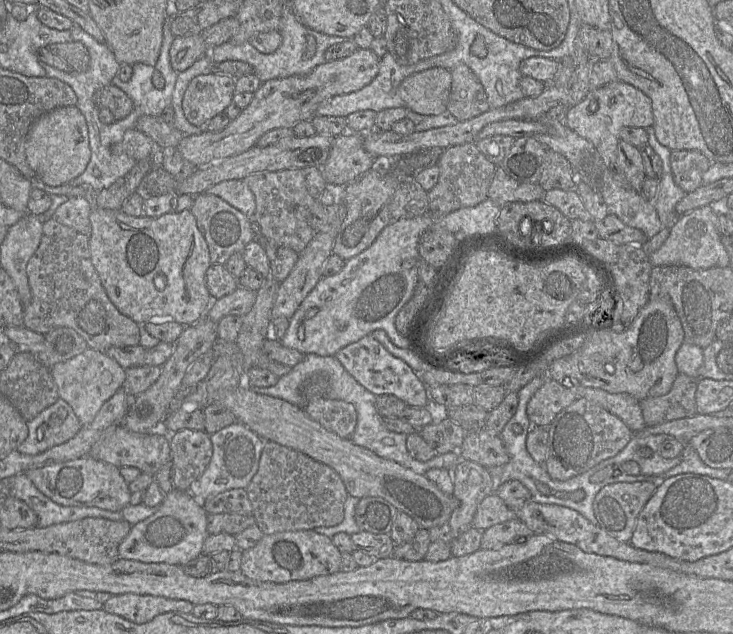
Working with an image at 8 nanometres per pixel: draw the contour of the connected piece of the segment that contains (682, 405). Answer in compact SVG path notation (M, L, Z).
M679 373L668 393L639 401L645 424L654 426L695 415L697 382L698 379Z

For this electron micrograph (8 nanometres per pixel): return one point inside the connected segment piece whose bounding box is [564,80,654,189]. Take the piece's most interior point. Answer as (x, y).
(599, 117)

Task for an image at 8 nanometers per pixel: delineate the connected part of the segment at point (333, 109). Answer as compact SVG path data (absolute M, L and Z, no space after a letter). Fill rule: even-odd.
M388 55L380 58L377 76L365 87L348 94L336 95L322 101L316 115L347 117L362 110L379 112L387 108L405 107L398 87L408 76L414 74L414 66L400 68Z

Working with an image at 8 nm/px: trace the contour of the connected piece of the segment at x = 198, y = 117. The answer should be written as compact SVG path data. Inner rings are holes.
M215 73L193 78L182 100L186 120L196 127L204 128L213 117L224 112L233 101L235 80L229 75Z

